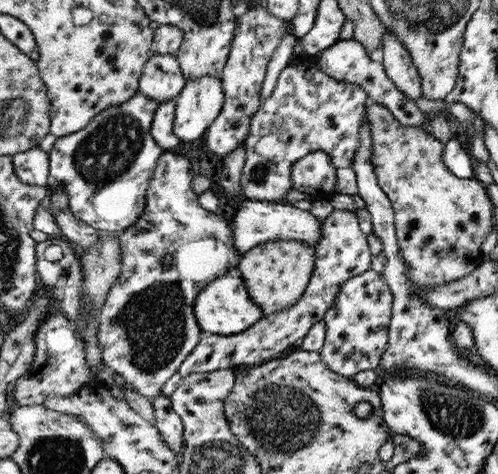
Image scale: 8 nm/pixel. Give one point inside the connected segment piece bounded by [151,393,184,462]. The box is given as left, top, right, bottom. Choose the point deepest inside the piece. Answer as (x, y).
(169, 422)

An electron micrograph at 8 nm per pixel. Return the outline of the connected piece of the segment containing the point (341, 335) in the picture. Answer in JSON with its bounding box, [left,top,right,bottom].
[319,269,393,379]

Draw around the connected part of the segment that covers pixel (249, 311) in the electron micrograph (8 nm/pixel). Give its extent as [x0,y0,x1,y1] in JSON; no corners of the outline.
[194,267,264,336]

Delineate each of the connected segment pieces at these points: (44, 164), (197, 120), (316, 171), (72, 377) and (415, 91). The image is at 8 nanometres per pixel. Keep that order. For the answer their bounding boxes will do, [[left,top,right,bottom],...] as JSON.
[[13,147,49,186],[173,77,225,143],[293,150,336,196],[10,311,96,407],[382,30,421,102]]

